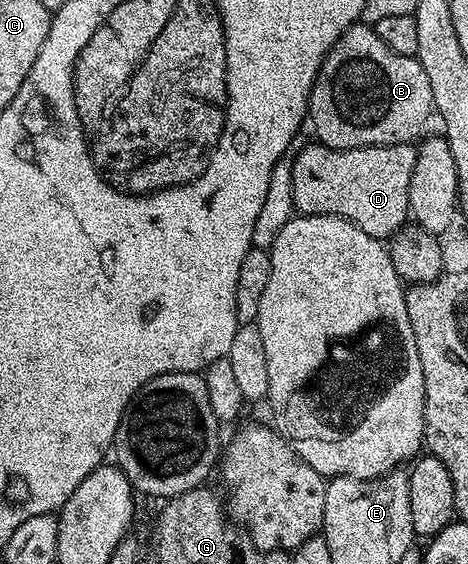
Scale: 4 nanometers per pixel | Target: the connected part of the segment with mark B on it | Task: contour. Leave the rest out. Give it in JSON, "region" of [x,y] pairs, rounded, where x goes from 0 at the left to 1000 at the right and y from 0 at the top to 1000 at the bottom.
{"region":[[[769,39],[741,50],[733,66],[703,89],[703,96],[690,105],[690,115],[677,131],[673,151],[665,161],[660,220],[673,225],[671,246],[699,262],[808,262],[812,255],[874,255],[893,250],[906,239],[904,225],[910,223],[912,211],[925,206],[927,188],[925,160],[917,152],[917,137],[908,131],[895,105],[885,99],[859,99],[840,89],[831,89],[831,82],[823,82],[823,74],[814,74],[814,67],[806,67],[795,44]]]}

